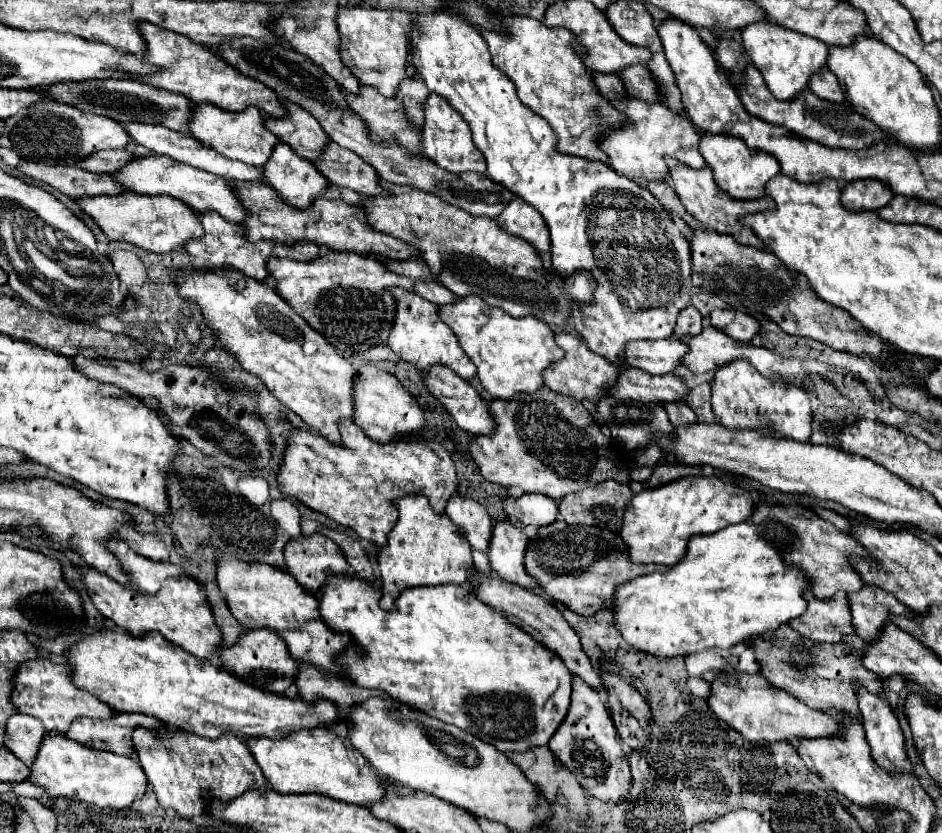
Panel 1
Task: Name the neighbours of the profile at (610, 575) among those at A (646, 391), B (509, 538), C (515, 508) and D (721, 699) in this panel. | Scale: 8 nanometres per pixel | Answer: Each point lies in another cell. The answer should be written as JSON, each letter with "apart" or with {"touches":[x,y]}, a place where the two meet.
{"A":"apart","B":{"touches":[526,569]},"C":{"touches":[547,525]},"D":"apart"}

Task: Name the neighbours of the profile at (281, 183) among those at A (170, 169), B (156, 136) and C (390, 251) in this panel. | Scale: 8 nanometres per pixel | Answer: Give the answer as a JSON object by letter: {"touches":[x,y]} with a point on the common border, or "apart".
{"A":"apart","B":{"touches":[262,175]},"C":{"touches":[285,200]}}

